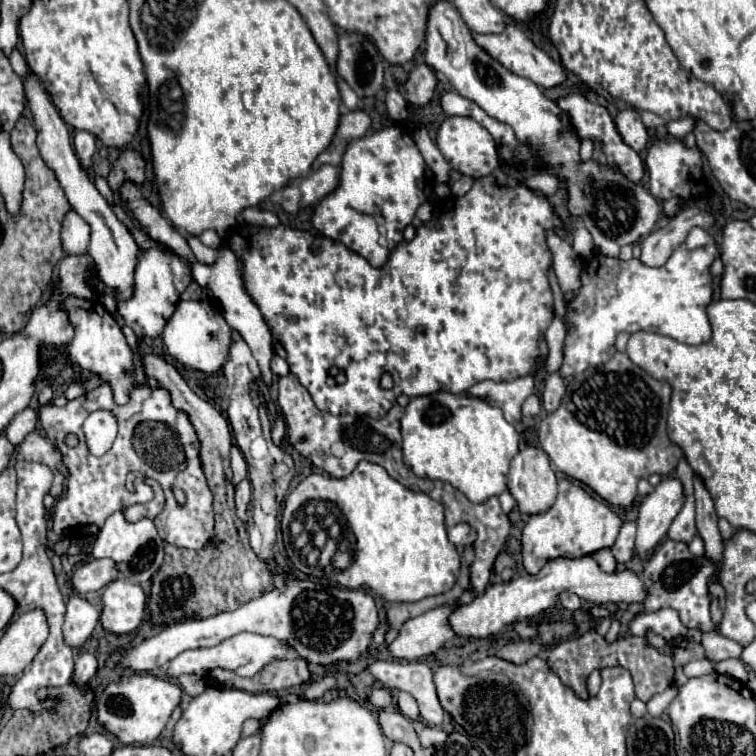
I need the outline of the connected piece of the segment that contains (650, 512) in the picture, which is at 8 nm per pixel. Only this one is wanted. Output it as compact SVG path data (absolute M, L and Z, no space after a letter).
M666 477L644 497L638 509L638 533L636 533L636 557L648 561L656 545L666 537L670 523L682 509L684 495L676 477Z

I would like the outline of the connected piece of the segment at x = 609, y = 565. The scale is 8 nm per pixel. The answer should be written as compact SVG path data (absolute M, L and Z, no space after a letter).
M600 549L600 551L592 553L590 557L600 565L600 569L602 569L602 571L606 571L606 573L614 573L616 563L614 563L614 557L612 557L610 549Z

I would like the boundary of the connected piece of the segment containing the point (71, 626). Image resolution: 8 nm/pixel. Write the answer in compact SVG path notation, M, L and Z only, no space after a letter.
M72 591L64 621L66 643L70 643L70 647L84 645L92 635L94 627L98 625L98 621L100 621L100 611L90 601L86 601L76 591Z

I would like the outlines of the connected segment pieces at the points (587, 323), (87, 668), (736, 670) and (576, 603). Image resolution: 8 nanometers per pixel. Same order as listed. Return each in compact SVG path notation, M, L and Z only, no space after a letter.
M694 227L662 267L648 267L636 257L630 261L606 255L590 257L580 273L580 289L568 301L560 377L566 379L610 361L616 353L616 335L622 331L660 333L688 345L706 343L710 339L706 307L712 301L710 265L714 255L714 239L704 229Z
M82 653L76 659L76 669L74 669L74 683L76 685L88 685L88 681L94 677L98 667L98 661L94 653Z
M726 659L722 663L714 663L714 667L716 667L718 673L730 675L730 677L742 681L742 683L748 681L748 671L746 671L746 667L744 667L744 663L740 659Z
M564 591L564 593L560 595L560 603L562 603L562 607L564 607L564 609L576 611L576 609L580 607L580 597L578 597L578 595L574 595L574 593Z

